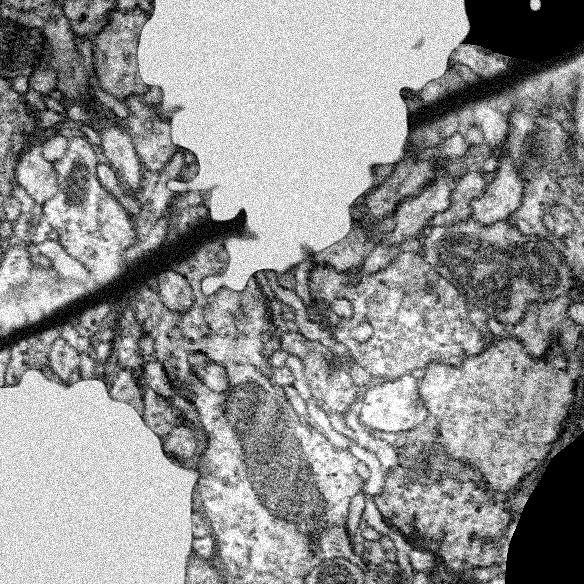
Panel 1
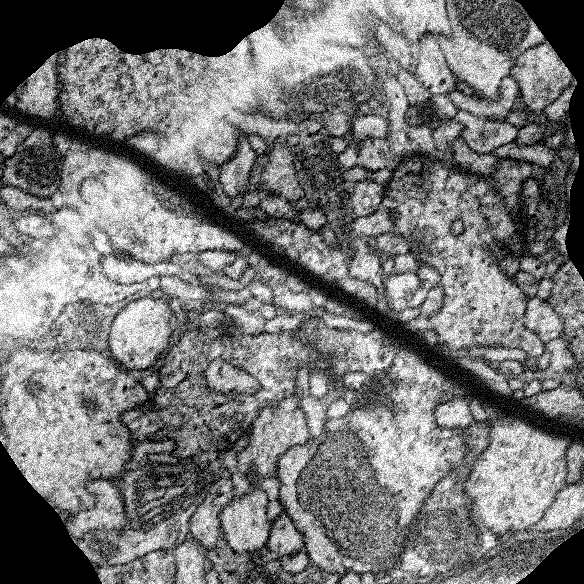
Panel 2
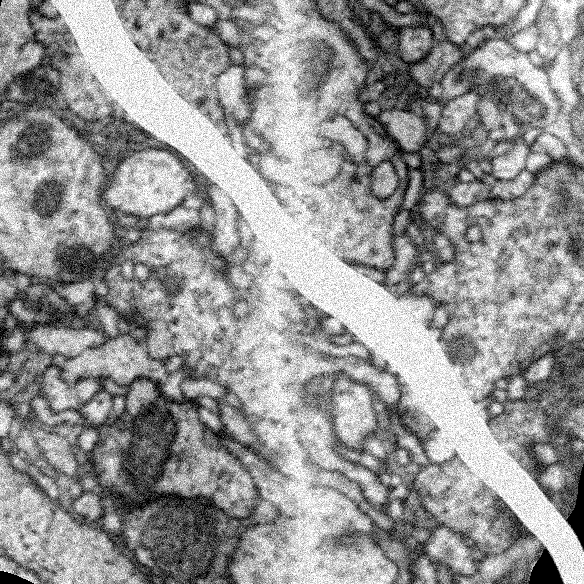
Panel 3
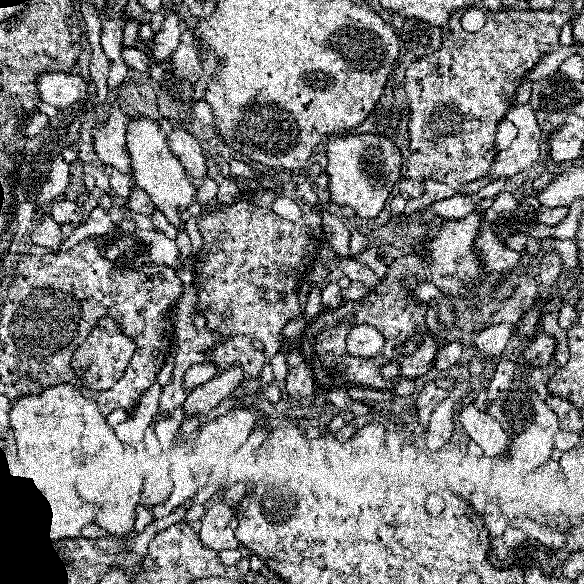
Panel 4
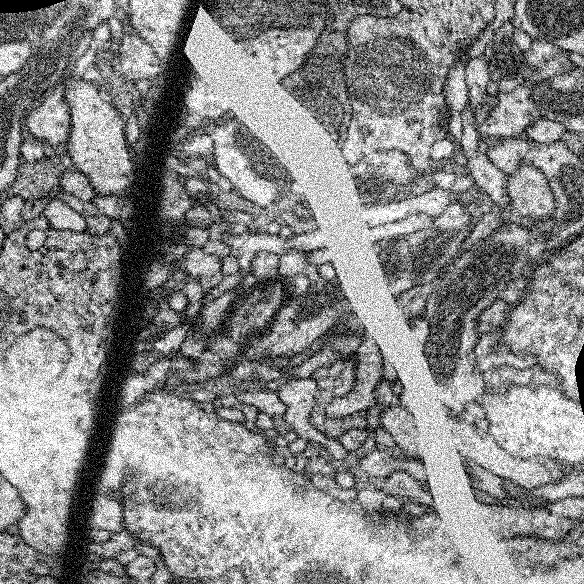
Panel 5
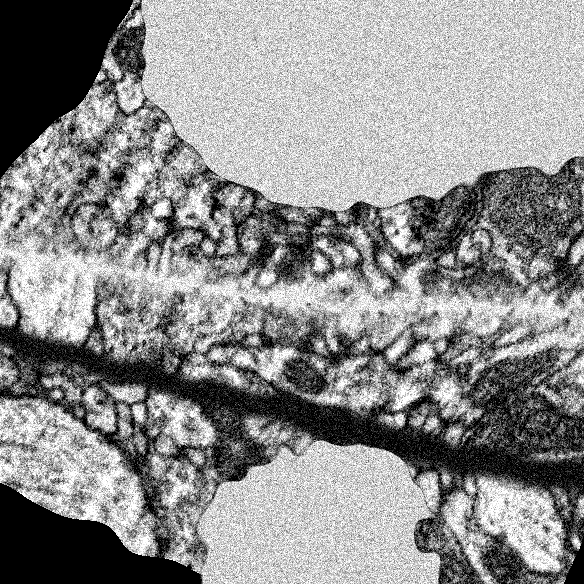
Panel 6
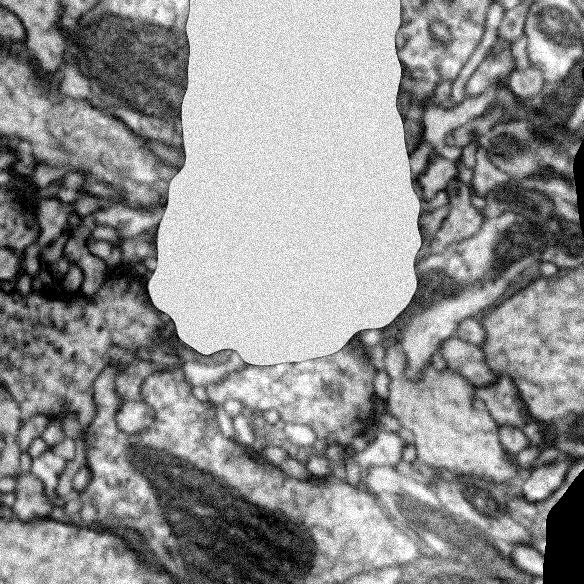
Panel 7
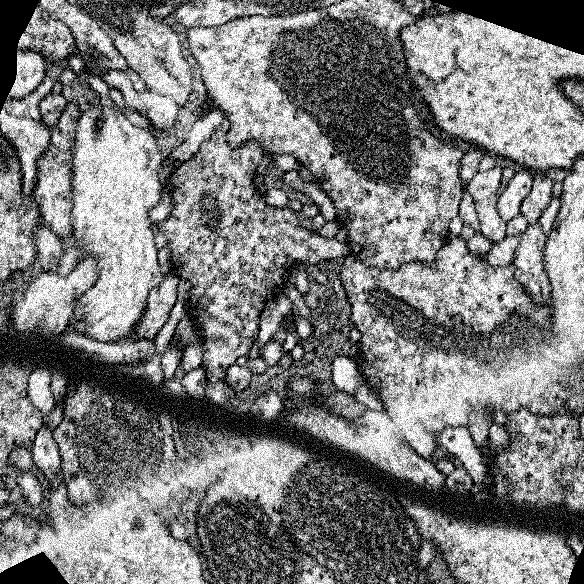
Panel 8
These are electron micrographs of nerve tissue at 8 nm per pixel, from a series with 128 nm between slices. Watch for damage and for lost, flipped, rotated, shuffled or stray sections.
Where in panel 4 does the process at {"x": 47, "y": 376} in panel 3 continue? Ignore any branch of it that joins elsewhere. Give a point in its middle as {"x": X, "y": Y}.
{"x": 111, "y": 144}

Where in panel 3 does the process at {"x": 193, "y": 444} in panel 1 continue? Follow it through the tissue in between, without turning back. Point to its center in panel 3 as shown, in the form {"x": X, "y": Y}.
{"x": 436, "y": 64}

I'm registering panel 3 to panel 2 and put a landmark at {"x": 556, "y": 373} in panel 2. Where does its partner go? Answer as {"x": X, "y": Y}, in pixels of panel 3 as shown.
{"x": 420, "y": 490}

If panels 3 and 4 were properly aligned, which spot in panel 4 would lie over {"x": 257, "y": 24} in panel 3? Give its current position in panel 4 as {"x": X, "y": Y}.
{"x": 513, "y": 183}

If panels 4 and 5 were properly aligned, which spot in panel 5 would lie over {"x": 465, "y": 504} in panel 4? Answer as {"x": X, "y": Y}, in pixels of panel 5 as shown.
{"x": 334, "y": 493}

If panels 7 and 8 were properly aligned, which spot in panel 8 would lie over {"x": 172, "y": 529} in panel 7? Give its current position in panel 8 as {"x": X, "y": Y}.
{"x": 403, "y": 113}

